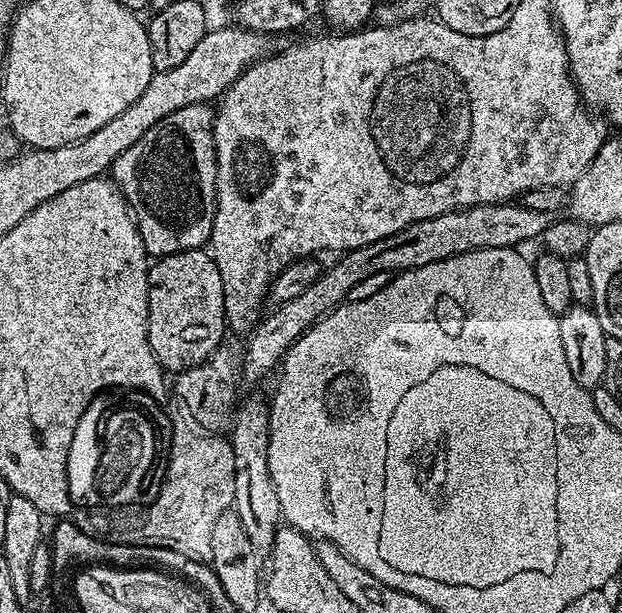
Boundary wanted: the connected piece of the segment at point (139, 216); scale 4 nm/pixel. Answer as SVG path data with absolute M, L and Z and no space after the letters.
M198 102L177 108L173 116L157 120L111 165L110 177L130 206L137 232L152 259L197 250L211 241L217 188L214 127L210 105Z

